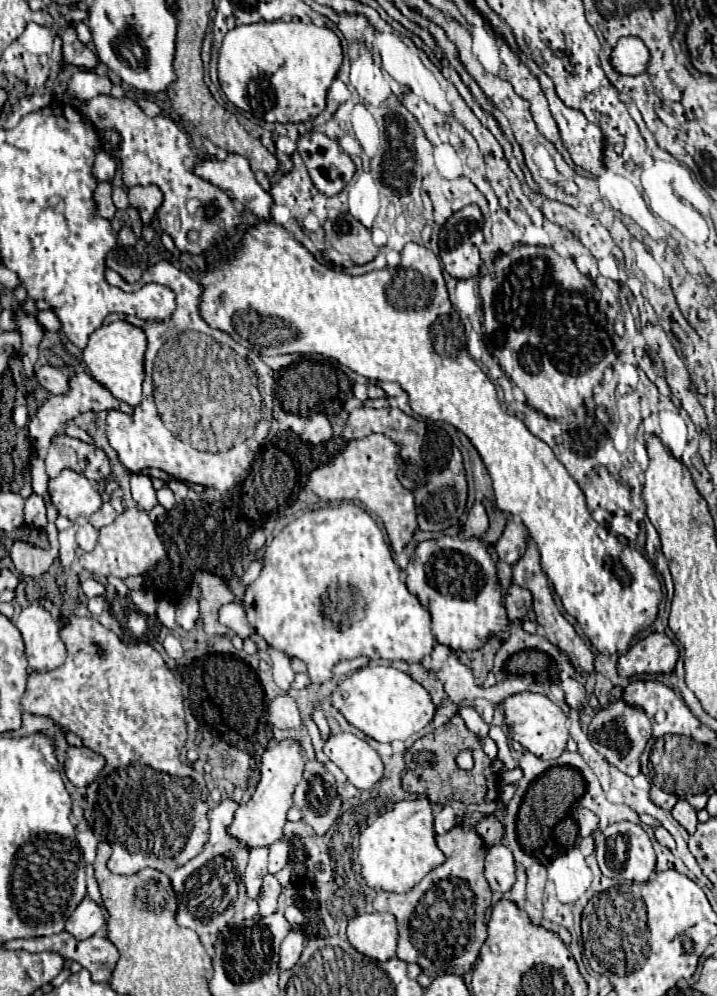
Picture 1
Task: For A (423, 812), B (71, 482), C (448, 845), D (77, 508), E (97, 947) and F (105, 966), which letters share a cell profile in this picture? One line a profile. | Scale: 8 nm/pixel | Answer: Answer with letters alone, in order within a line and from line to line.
A
B D
C
E F

